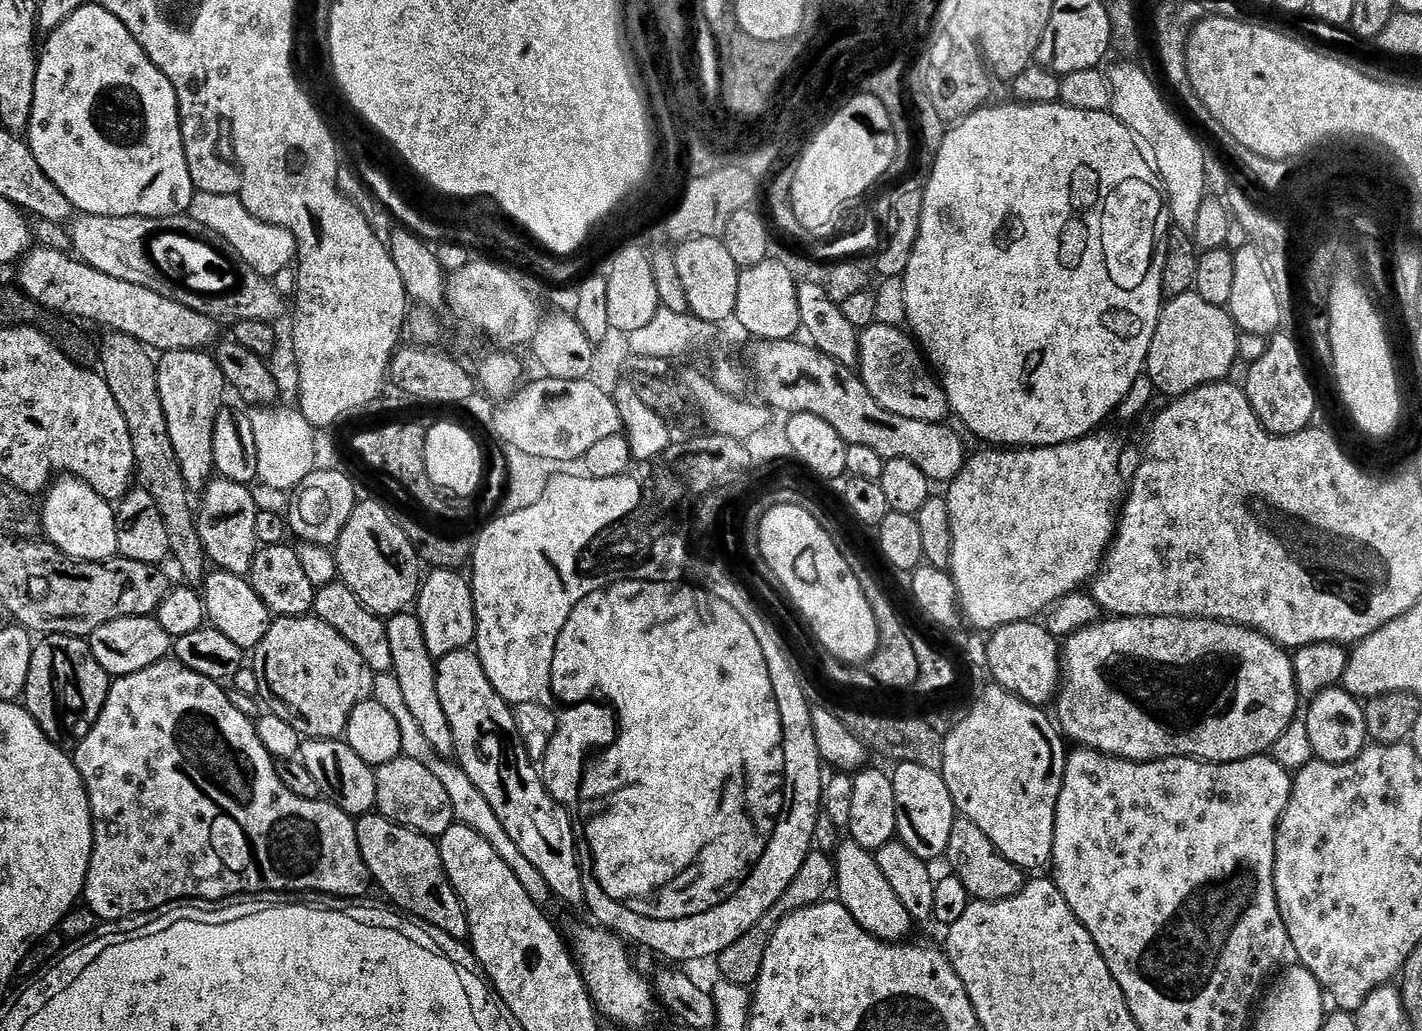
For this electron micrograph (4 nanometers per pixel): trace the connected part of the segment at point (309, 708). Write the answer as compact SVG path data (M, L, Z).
M307 614L303 616L282 616L273 619L268 626L266 638L262 638L262 642L251 653L252 661L250 667L254 674L257 675L259 699L264 699L268 706L267 711L278 718L285 719L290 726L297 729L301 737L311 738L314 740L334 740L345 735L345 727L348 722L348 715L355 706L362 703L363 700L369 699L373 695L372 680L374 673L370 670L370 666L366 666L366 662L362 658L362 654L358 654L358 650L354 650L354 646L350 646L350 642L346 642L346 638L342 638L342 634L338 634L338 630L334 630L334 626L326 626L326 622L322 622L315 614Z

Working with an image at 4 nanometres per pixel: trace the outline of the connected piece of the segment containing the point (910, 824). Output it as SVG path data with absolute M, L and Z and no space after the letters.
M900 763L893 767L891 779L895 794L897 824L895 835L918 858L929 862L943 857L948 850L950 830L954 830L954 822L958 813L953 796L941 773L929 770L917 763Z

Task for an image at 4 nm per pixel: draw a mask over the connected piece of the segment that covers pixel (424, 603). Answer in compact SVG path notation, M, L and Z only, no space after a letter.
M439 568L423 577L420 591L416 593L415 615L419 617L422 638L426 640L426 650L439 658L467 649L476 638L476 615L472 601L472 585L459 576L459 571L451 568Z

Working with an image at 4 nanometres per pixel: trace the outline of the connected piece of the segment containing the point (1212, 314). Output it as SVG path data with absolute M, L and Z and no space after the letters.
M1195 290L1173 296L1161 307L1160 321L1154 330L1154 342L1150 342L1150 354L1146 365L1146 375L1152 381L1157 393L1165 392L1168 398L1175 398L1212 386L1215 380L1224 380L1228 371L1236 364L1236 336L1238 329L1228 313L1227 308L1210 306L1210 302L1202 302Z

